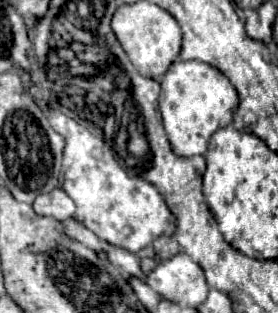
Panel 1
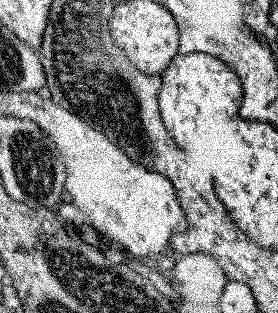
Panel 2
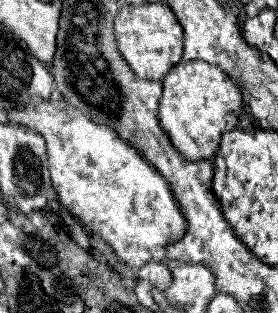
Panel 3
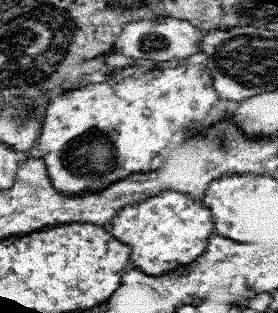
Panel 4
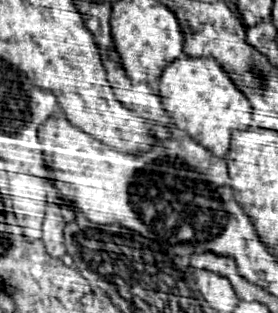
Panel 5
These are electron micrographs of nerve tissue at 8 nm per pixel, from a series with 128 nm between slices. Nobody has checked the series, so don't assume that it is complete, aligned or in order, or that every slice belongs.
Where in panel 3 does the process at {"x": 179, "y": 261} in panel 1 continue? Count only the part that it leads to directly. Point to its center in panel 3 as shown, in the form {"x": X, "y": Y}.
{"x": 193, "y": 285}

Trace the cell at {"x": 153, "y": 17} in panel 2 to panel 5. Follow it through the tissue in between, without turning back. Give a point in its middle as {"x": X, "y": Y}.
{"x": 147, "y": 34}

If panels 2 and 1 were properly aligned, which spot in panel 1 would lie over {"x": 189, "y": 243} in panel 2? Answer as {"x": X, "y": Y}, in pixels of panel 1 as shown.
{"x": 177, "y": 249}

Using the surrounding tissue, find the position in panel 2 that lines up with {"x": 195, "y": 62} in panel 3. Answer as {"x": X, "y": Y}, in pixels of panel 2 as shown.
{"x": 193, "y": 55}

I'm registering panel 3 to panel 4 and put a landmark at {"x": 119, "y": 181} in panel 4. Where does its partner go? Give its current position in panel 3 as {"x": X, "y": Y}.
{"x": 169, "y": 167}

